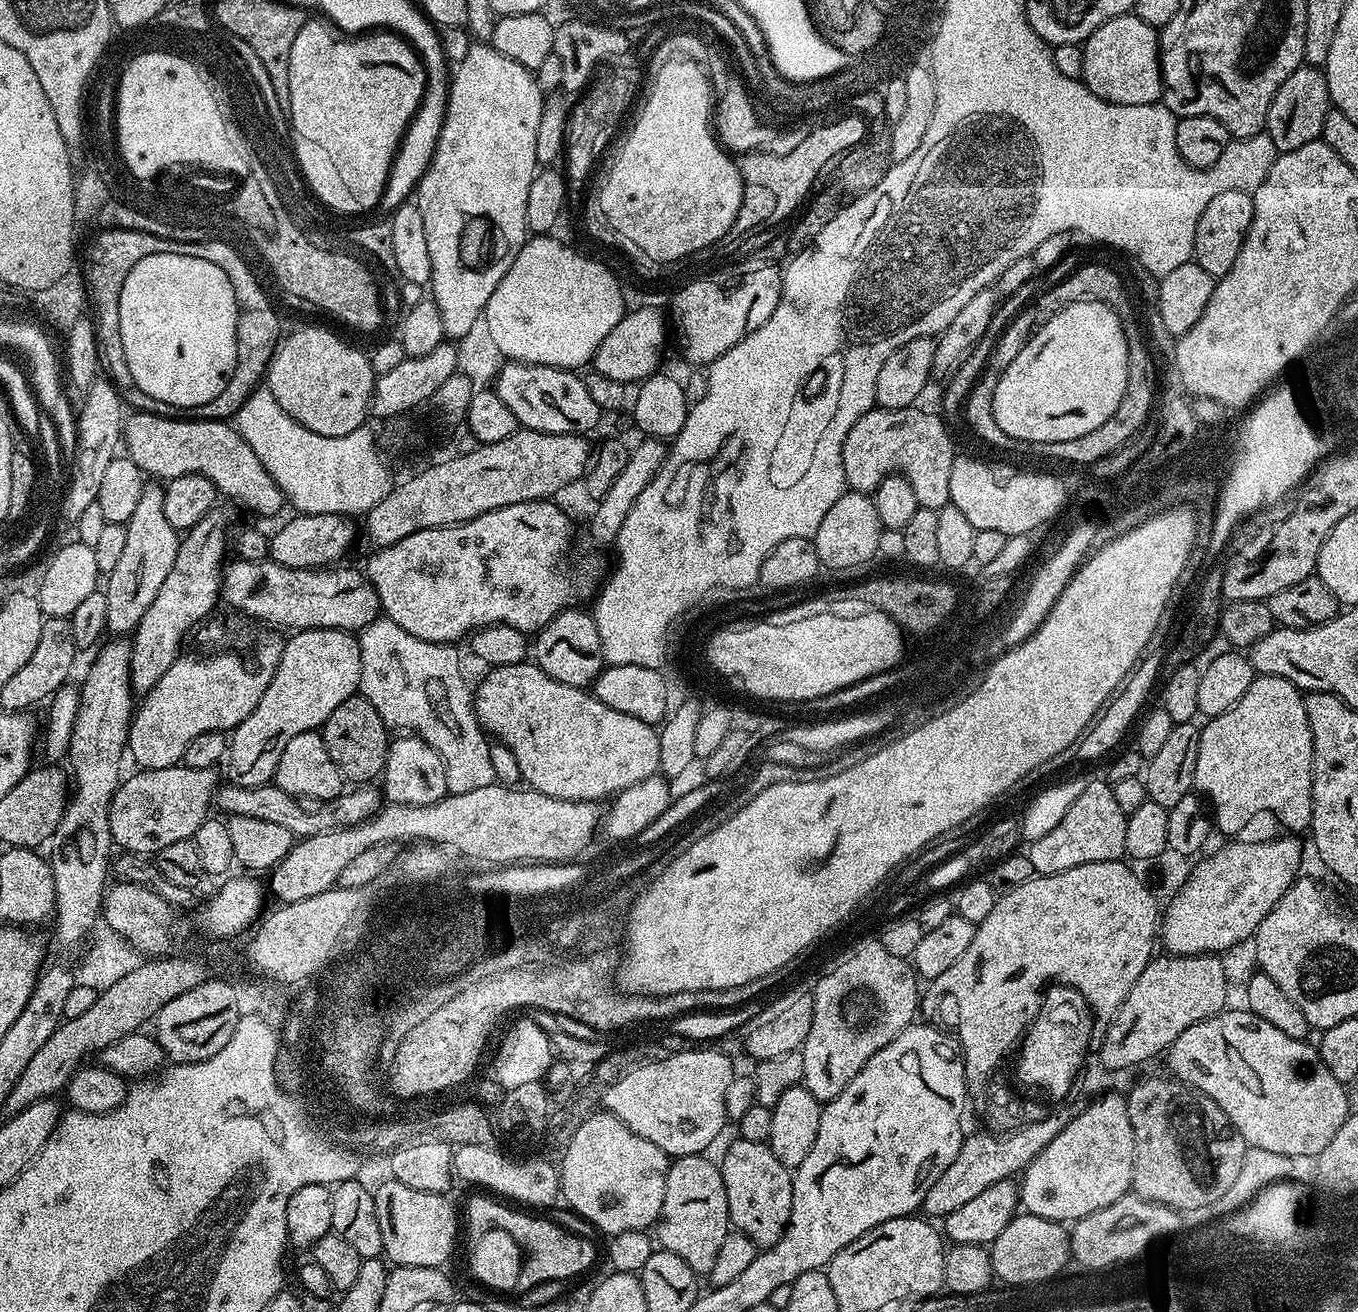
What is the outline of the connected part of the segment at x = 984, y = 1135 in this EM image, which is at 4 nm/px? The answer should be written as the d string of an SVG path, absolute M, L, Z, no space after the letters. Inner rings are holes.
M1075 1107L1060 1108L1057 1112L1049 1111L1038 1122L1030 1122L1030 1126L1022 1126L1017 1132L993 1134L991 1131L983 1130L984 1132L978 1133L977 1136L965 1135L964 1143L960 1145L960 1152L954 1158L954 1162L950 1162L950 1166L942 1170L942 1178L938 1178L938 1182L934 1182L930 1190L926 1190L923 1211L928 1211L929 1217L949 1216L954 1210L958 1210L958 1206L978 1198L978 1194L982 1194L986 1186L1012 1180L1015 1172L1016 1175L1023 1173L1032 1160L1038 1158L1038 1154L1042 1154L1042 1150L1046 1150L1046 1146L1050 1146L1050 1142L1054 1142L1054 1138L1062 1134L1062 1130L1066 1130L1066 1126L1076 1114Z

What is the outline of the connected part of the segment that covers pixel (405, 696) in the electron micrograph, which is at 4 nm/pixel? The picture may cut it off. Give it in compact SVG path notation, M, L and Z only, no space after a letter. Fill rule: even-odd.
M378 618L359 633L360 641L360 686L359 691L371 702L374 710L392 730L404 730L409 724L411 731L430 746L440 751L446 766L446 780L449 793L469 792L493 783L490 766L489 737L476 719L474 696L470 684L460 673L460 656L452 644L435 644L418 638L402 626L387 618Z

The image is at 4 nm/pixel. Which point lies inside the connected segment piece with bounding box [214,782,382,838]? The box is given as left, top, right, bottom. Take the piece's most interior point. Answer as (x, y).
(269, 801)

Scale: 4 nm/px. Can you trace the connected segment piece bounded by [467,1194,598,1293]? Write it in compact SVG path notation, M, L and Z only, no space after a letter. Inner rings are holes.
M472 1194L467 1201L472 1203L472 1228L480 1232L480 1228L506 1230L519 1242L522 1249L522 1263L515 1291L528 1292L539 1284L552 1284L555 1280L572 1280L580 1276L592 1263L597 1263L596 1248L584 1236L576 1232L567 1232L559 1228L552 1220L543 1220L540 1216L527 1216L516 1208L507 1208L499 1199L488 1194Z

